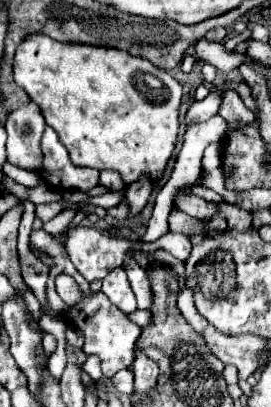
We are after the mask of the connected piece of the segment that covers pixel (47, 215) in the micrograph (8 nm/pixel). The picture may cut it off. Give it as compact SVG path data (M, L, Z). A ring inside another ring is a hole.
M49 202L49 204L39 204L37 206L37 218L47 222L51 218L55 218L61 210L65 210L65 204L63 202Z

